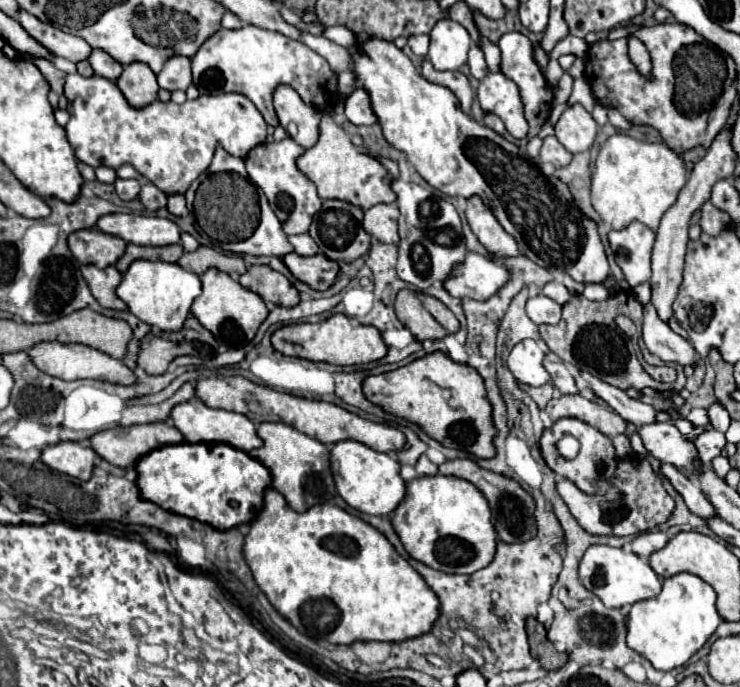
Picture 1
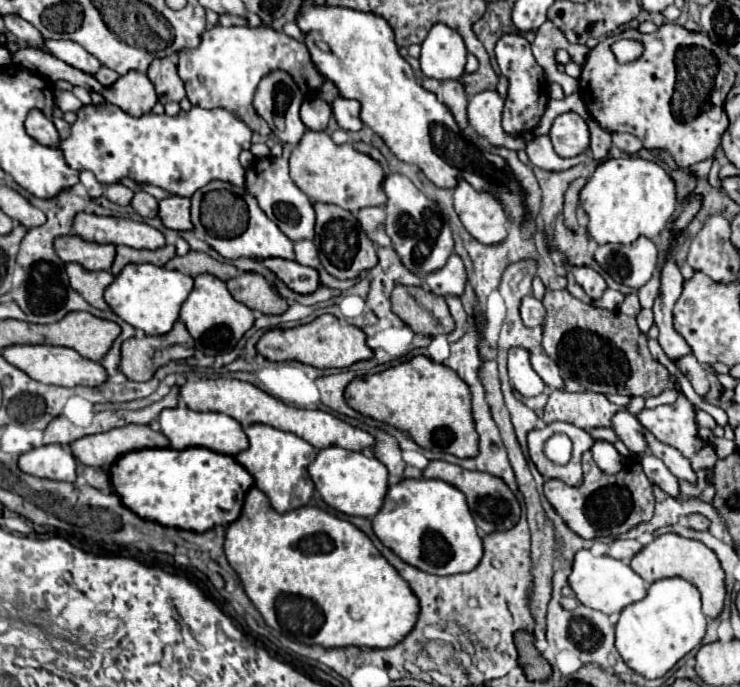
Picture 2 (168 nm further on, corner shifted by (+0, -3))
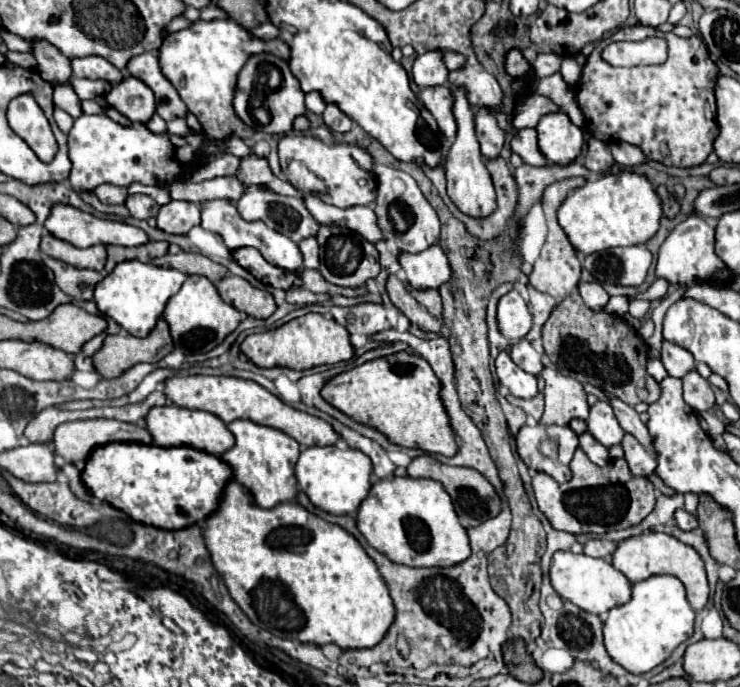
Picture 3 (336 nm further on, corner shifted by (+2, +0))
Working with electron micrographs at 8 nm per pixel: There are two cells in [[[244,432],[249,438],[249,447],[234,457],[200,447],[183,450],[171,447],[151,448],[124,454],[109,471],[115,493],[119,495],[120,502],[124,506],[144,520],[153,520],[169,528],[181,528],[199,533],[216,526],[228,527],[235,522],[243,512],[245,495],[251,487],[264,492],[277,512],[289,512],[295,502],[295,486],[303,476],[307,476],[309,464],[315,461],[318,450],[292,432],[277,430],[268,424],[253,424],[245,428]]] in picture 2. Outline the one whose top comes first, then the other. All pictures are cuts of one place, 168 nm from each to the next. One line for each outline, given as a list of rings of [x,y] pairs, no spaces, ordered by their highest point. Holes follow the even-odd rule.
[[[253,424],[244,432],[249,438],[249,447],[234,456],[235,460],[251,474],[255,487],[265,493],[277,512],[289,512],[295,502],[295,486],[307,476],[309,464],[315,461],[318,450],[292,432],[277,430],[268,424]]]
[[[200,447],[135,450],[120,456],[109,474],[120,502],[140,518],[199,533],[235,522],[247,491],[255,487],[251,474],[233,456]]]

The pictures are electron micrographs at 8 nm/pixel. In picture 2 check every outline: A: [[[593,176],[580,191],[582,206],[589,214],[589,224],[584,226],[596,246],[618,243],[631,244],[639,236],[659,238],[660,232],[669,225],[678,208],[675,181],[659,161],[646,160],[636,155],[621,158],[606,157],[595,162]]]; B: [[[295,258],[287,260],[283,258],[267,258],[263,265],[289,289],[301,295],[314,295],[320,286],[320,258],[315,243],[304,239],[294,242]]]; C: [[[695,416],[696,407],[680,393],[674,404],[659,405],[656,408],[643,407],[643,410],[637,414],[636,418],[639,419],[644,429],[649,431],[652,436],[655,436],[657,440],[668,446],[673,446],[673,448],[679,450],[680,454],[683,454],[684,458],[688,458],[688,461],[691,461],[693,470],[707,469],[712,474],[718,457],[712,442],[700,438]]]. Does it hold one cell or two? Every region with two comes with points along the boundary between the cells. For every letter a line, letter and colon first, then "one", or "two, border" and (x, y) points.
A: one
B: two, border (294, 259), (306, 265), (317, 269)
C: one

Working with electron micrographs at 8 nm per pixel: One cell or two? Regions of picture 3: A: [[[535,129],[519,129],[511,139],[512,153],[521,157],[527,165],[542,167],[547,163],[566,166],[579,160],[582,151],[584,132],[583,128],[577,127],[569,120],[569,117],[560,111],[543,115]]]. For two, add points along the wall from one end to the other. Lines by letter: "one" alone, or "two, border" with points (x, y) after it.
A: two, border (535, 129), (536, 147), (550, 161)

